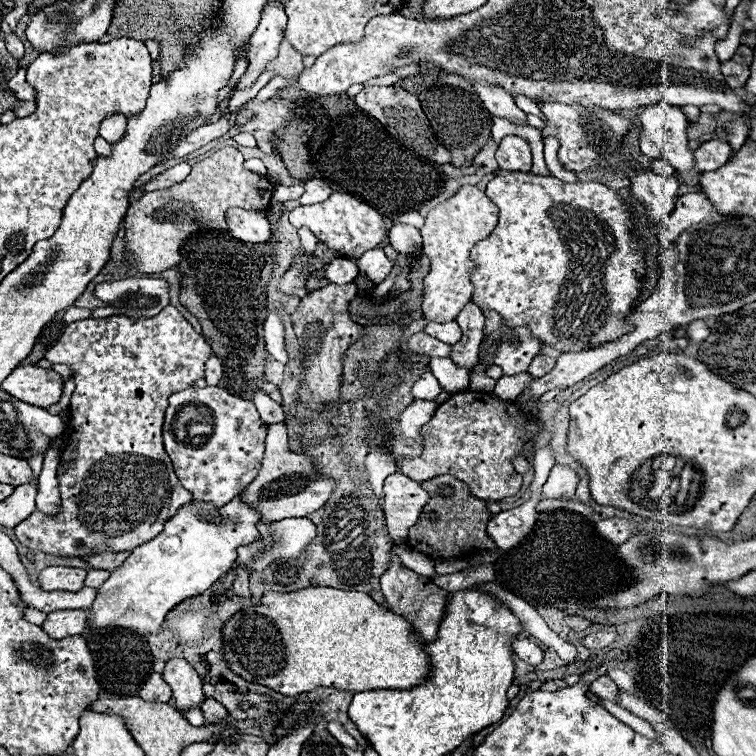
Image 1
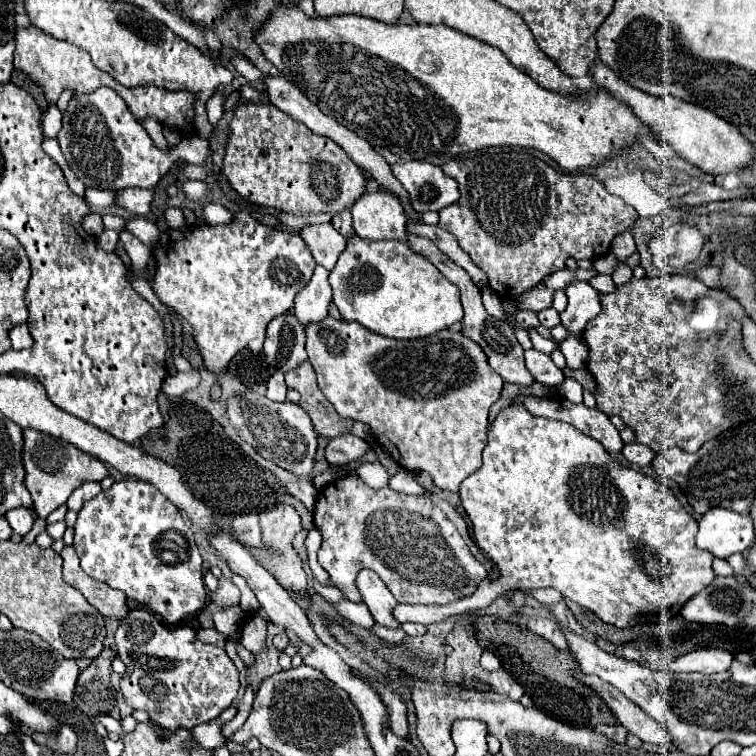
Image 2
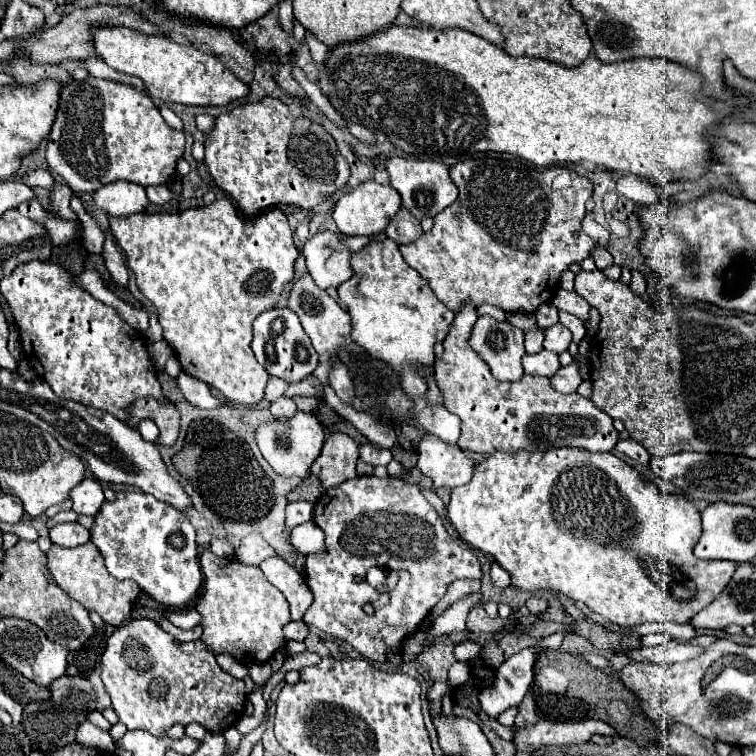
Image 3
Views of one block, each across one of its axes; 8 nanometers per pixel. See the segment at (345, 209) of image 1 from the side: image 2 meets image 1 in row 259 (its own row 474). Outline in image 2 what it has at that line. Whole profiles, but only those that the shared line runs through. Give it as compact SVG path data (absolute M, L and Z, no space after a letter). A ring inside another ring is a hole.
M356 474L338 478L320 490L318 502L314 508L314 526L322 534L322 546L318 550L320 566L330 574L332 584L344 592L352 602L362 602L354 580L358 570L370 568L382 578L398 602L410 604L450 604L462 598L468 598L476 592L482 580L488 578L488 570L472 556L466 542L458 534L456 526L444 516L444 512L432 504L430 496L408 496L384 488L368 488Z

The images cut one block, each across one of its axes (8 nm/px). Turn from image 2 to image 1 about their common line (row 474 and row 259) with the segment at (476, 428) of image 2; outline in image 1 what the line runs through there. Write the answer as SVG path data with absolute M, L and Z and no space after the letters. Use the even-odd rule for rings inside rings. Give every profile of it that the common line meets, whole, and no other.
M462 186L450 200L430 210L426 224L422 226L422 252L430 256L430 272L424 278L424 302L422 312L426 320L452 322L458 312L470 302L472 284L470 272L474 264L470 262L472 246L488 236L498 224L498 206L476 186Z

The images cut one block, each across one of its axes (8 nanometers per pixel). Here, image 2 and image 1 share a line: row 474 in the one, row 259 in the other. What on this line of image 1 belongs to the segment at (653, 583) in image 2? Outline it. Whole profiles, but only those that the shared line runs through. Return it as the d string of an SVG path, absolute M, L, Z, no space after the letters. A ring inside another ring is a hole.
M502 170L488 184L486 196L490 196L492 202L500 206L500 218L498 218L498 226L490 232L490 236L476 242L476 246L470 250L470 260L476 264L476 268L472 272L472 278L470 278L470 282L474 286L472 302L480 310L498 312L502 316L502 324L508 326L508 328L526 326L532 332L534 338L538 338L542 344L552 346L560 352L580 352L584 348L596 348L596 346L606 344L606 342L616 342L620 336L632 332L632 324L626 322L626 318L636 308L636 300L640 298L642 280L646 276L646 260L644 260L646 240L638 234L636 216L634 216L632 206L626 198L622 198L616 190L612 190L612 188L600 184L600 182L566 184L566 182L560 182L554 176L538 176L538 174L532 174L532 172L508 172L508 170Z

